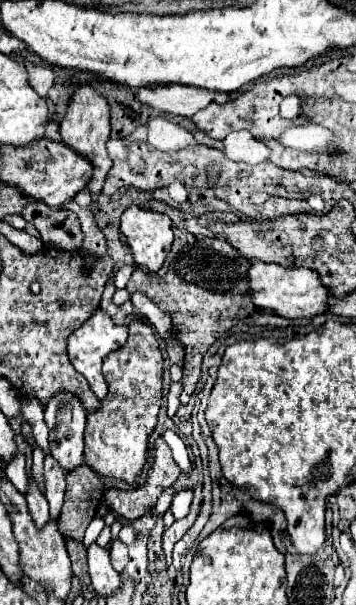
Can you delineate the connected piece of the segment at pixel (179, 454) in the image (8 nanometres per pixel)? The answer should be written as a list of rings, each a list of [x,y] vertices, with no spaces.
[[[166,431],[166,433],[164,433],[164,441],[170,445],[172,455],[174,455],[174,461],[178,463],[178,467],[188,473],[188,471],[192,469],[192,463],[190,463],[190,459],[188,459],[188,451],[186,451],[184,441],[182,441],[174,431]]]

